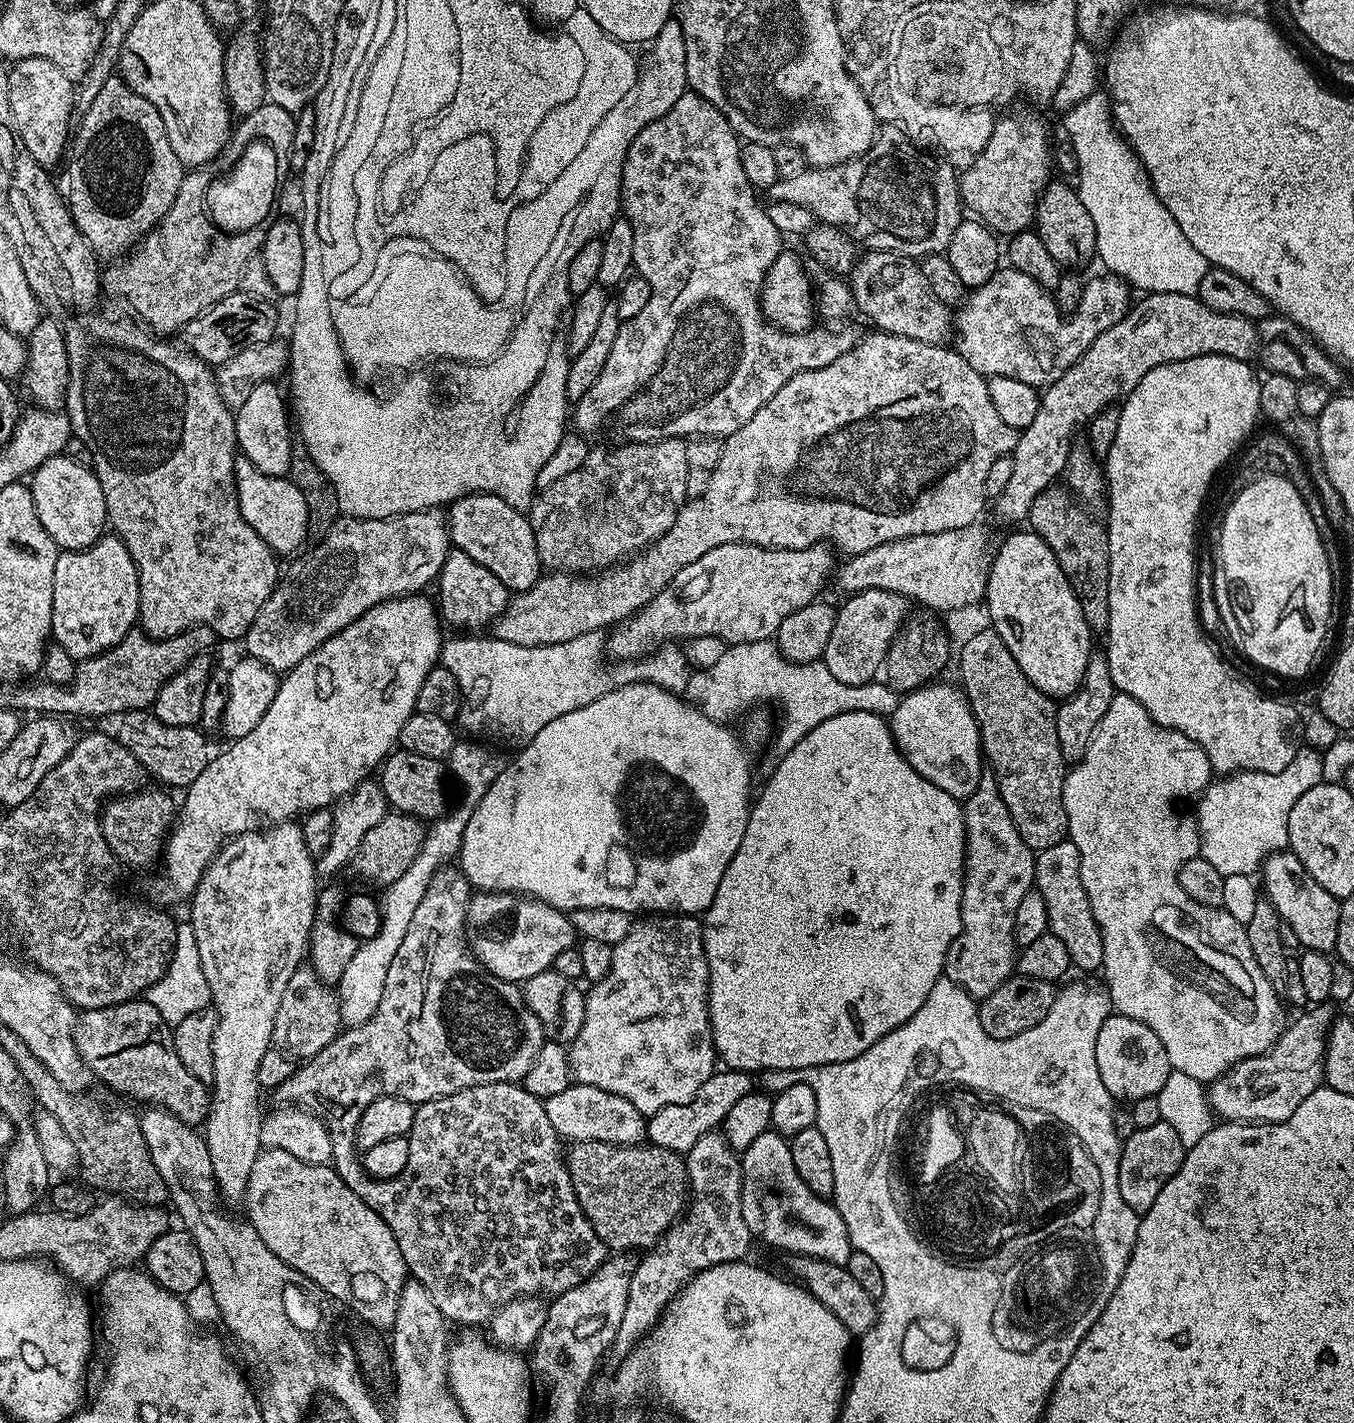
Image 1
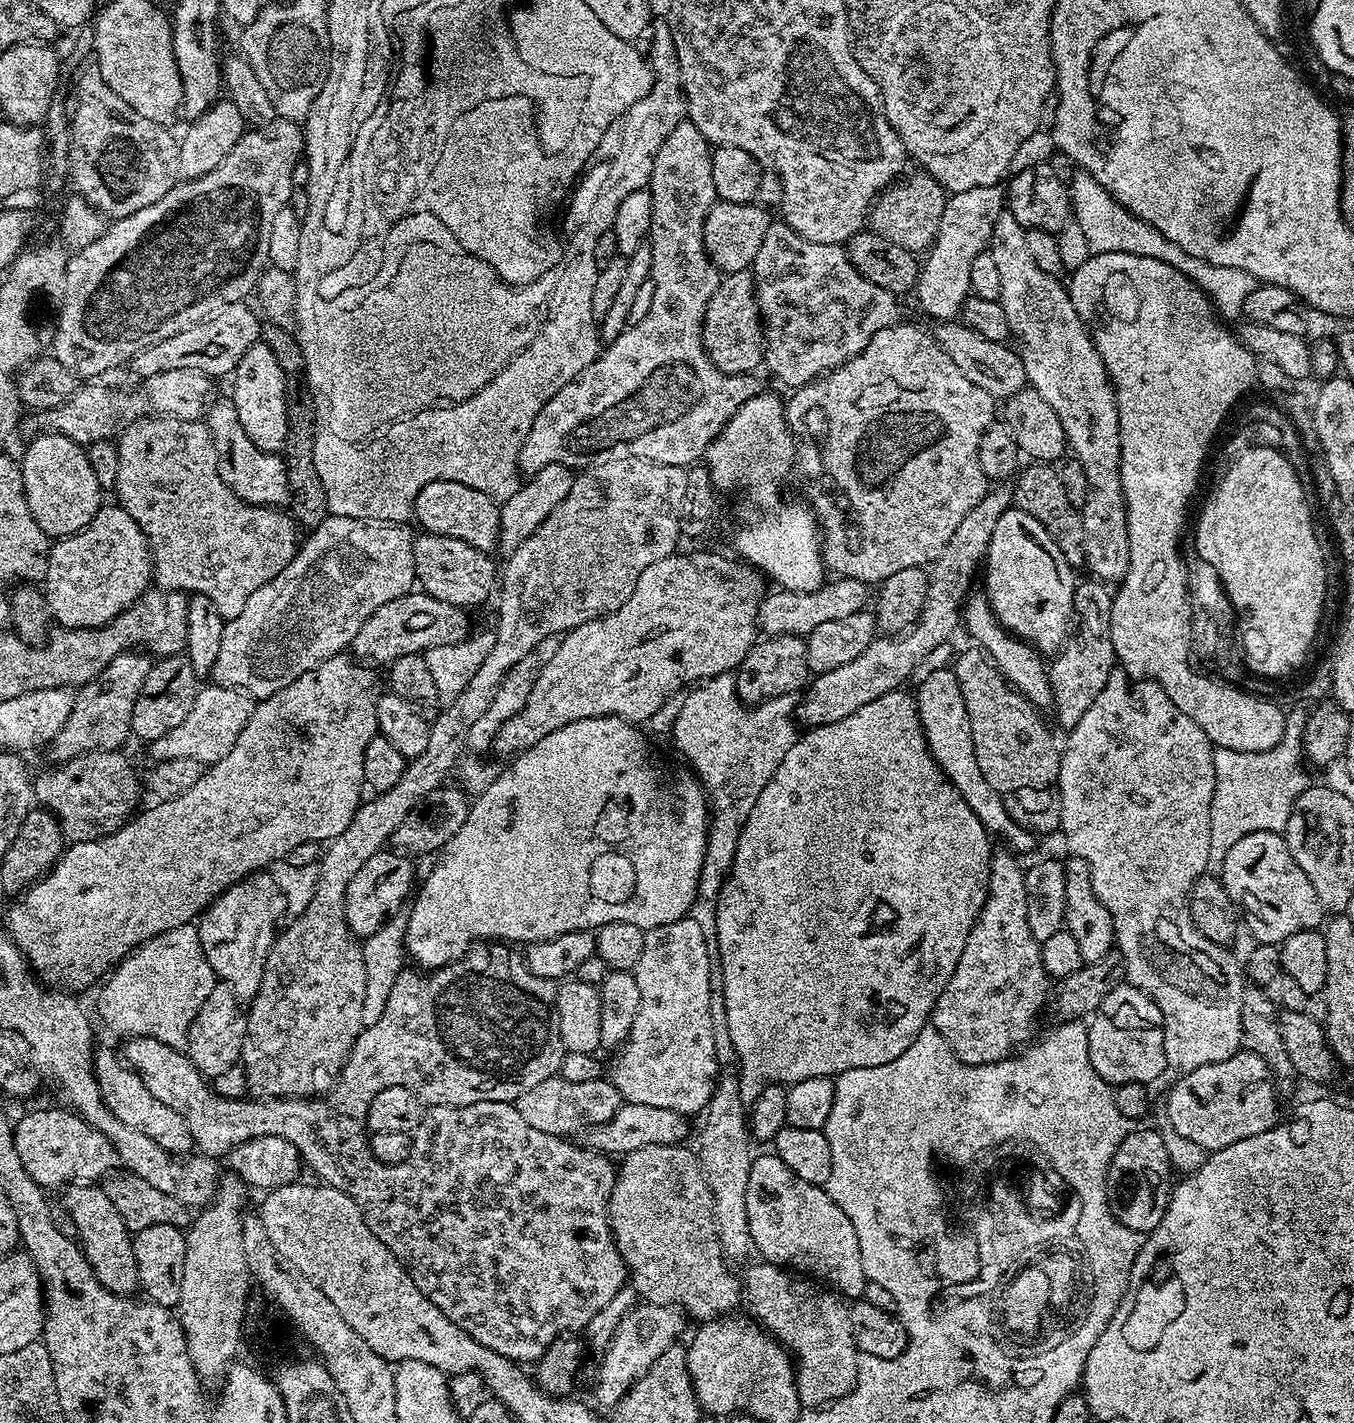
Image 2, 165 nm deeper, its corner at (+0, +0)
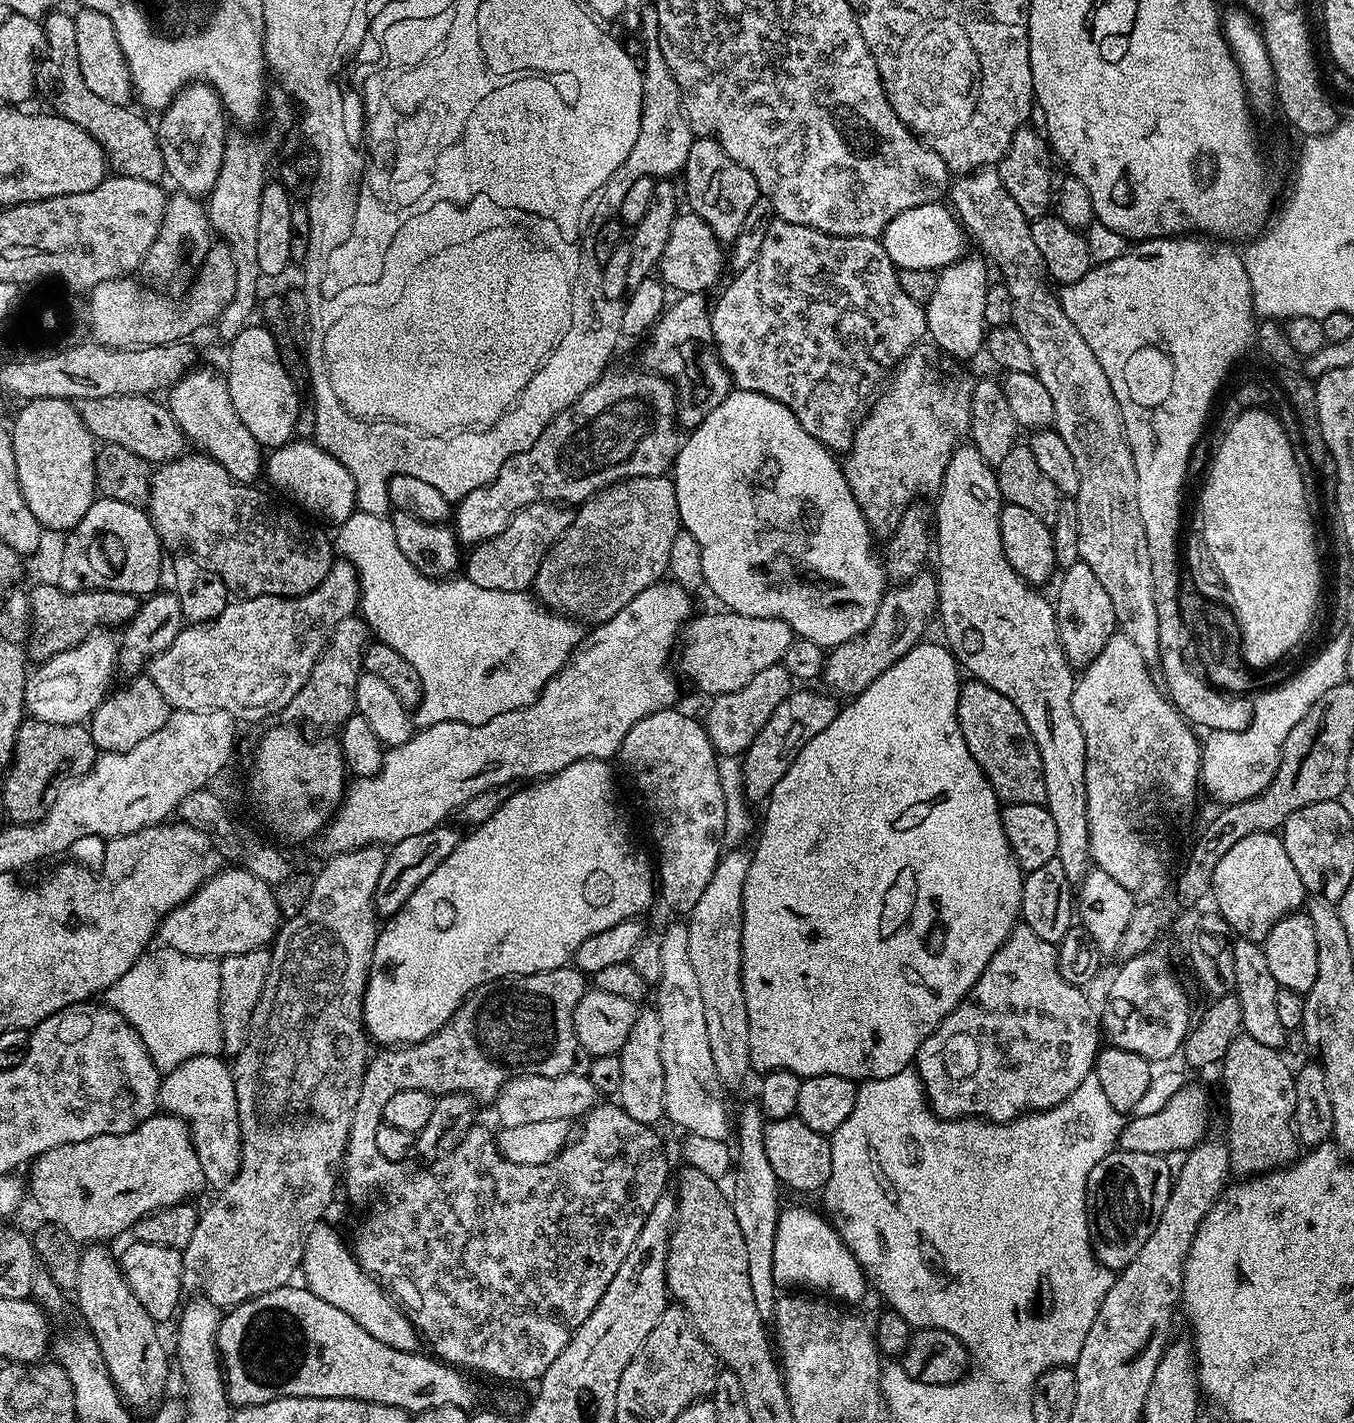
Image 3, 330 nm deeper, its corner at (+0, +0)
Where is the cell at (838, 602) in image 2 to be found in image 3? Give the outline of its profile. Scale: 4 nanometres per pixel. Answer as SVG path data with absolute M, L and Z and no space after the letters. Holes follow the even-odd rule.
M719 610L705 616L693 615L683 625L682 639L678 644L680 668L690 683L696 684L708 698L715 698L738 690L754 678L754 674L766 670L766 666L781 663L788 647L792 645L792 627L778 618L754 618L746 614Z

